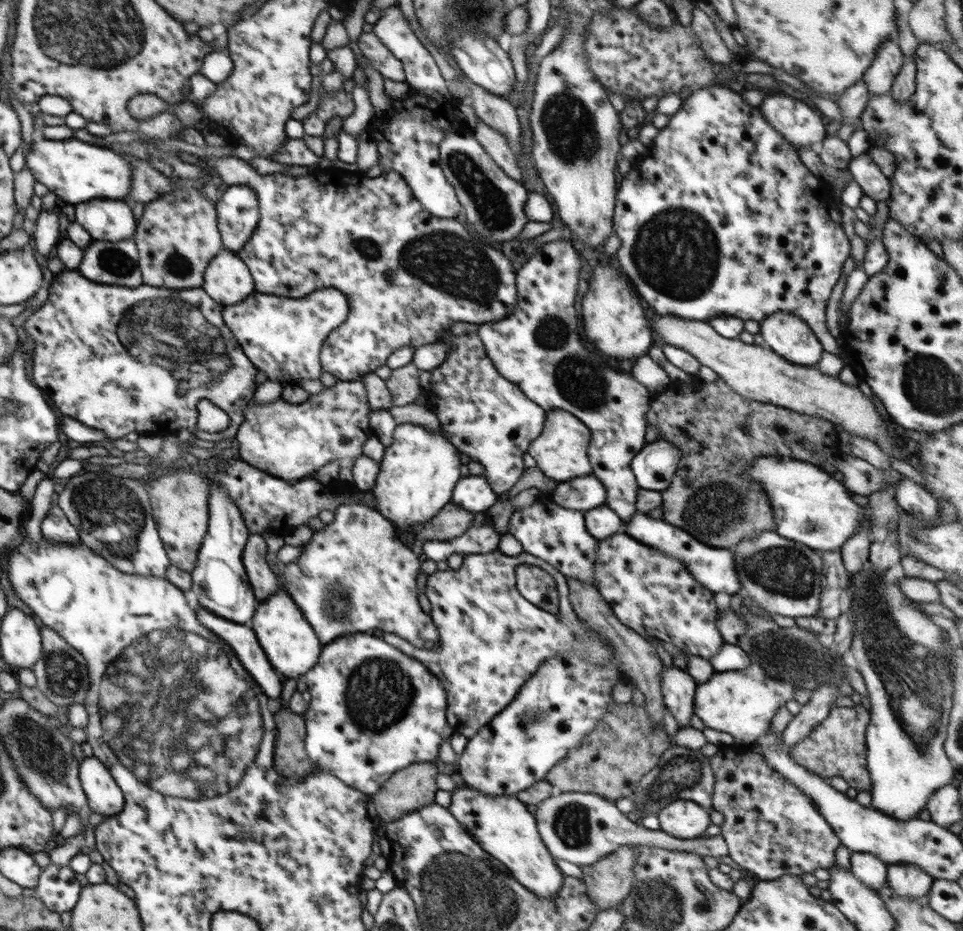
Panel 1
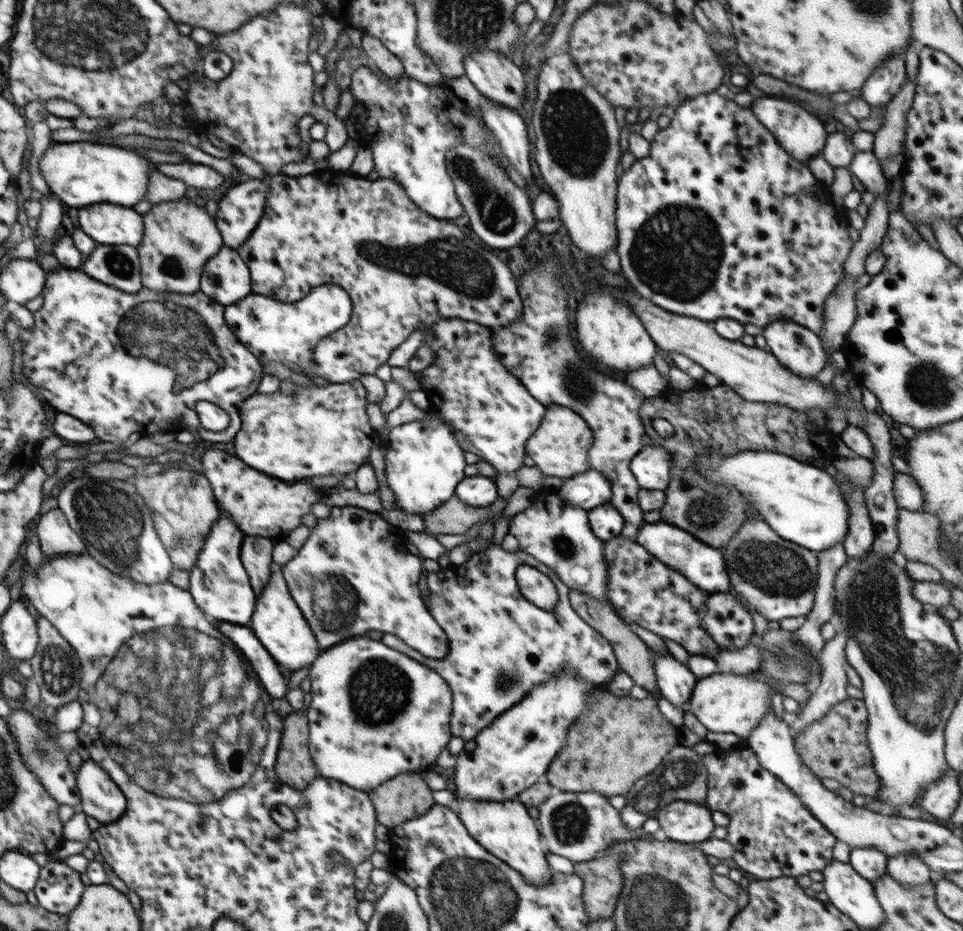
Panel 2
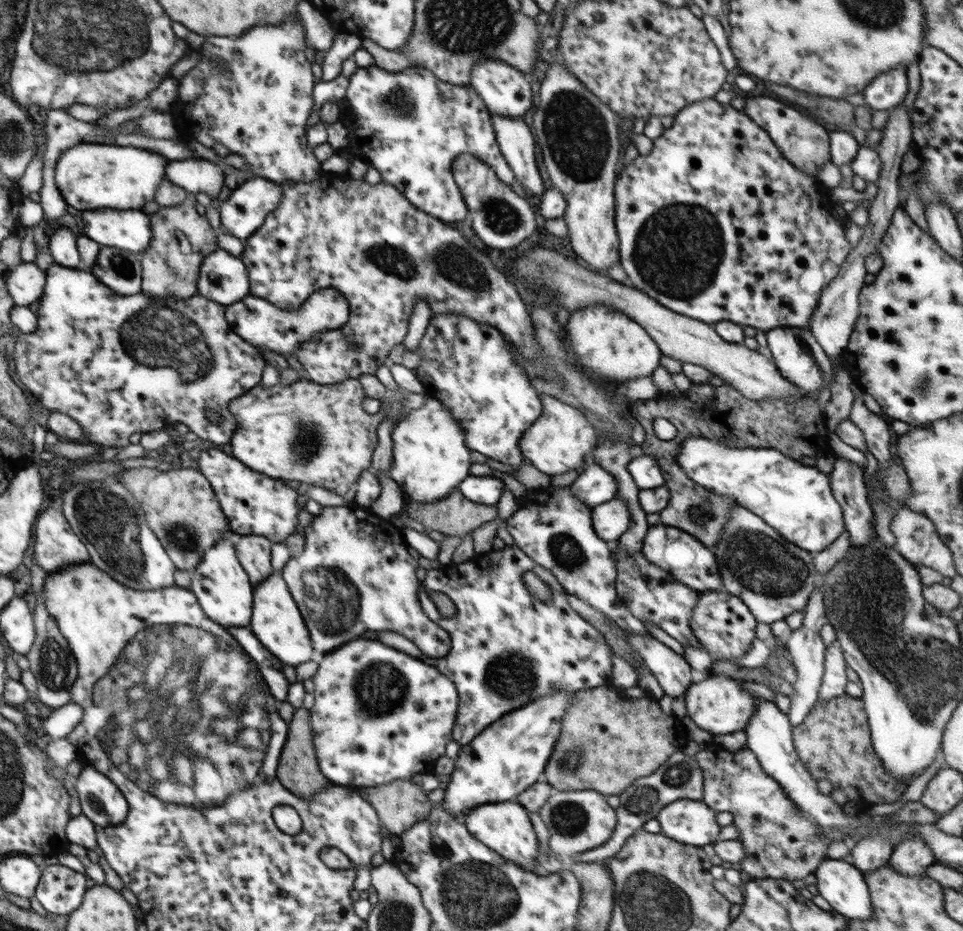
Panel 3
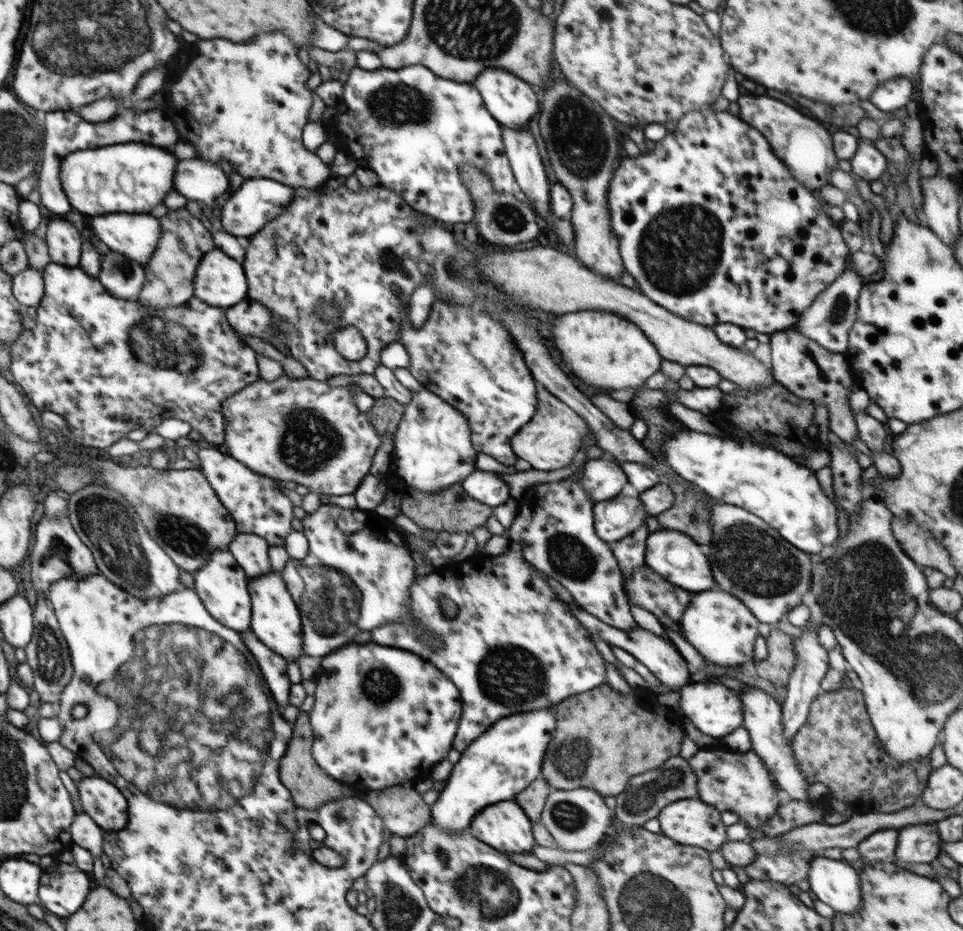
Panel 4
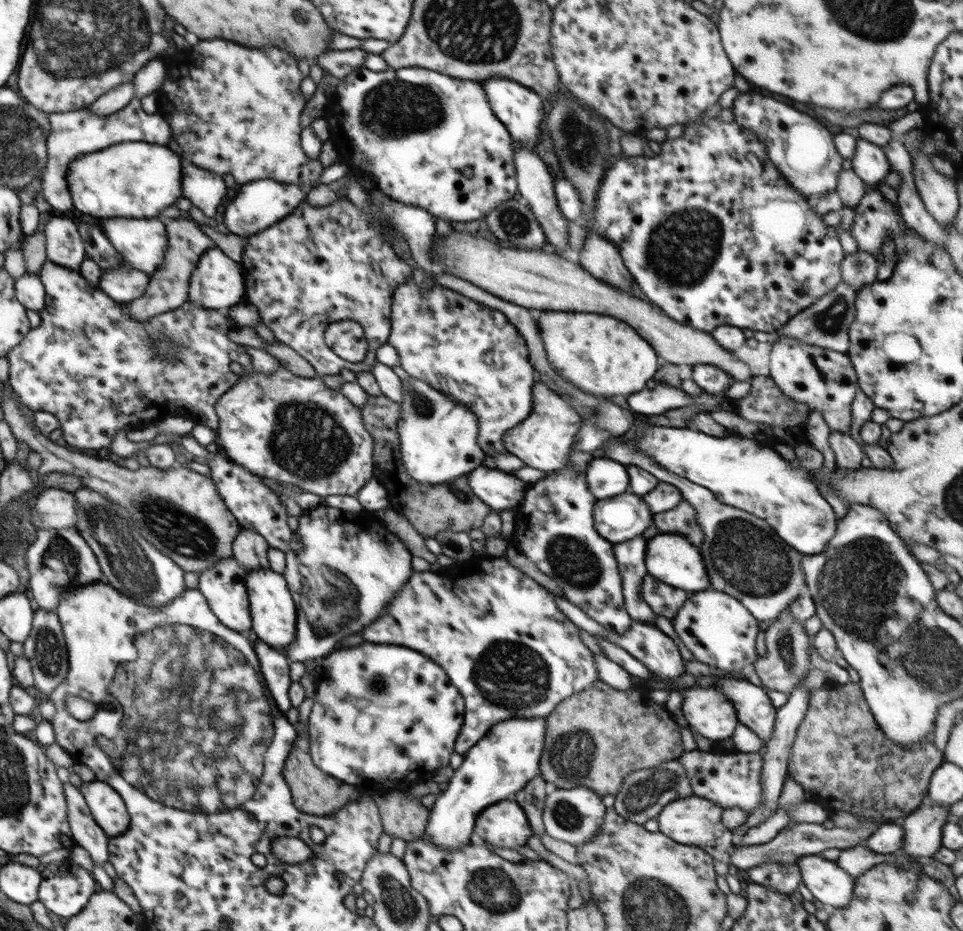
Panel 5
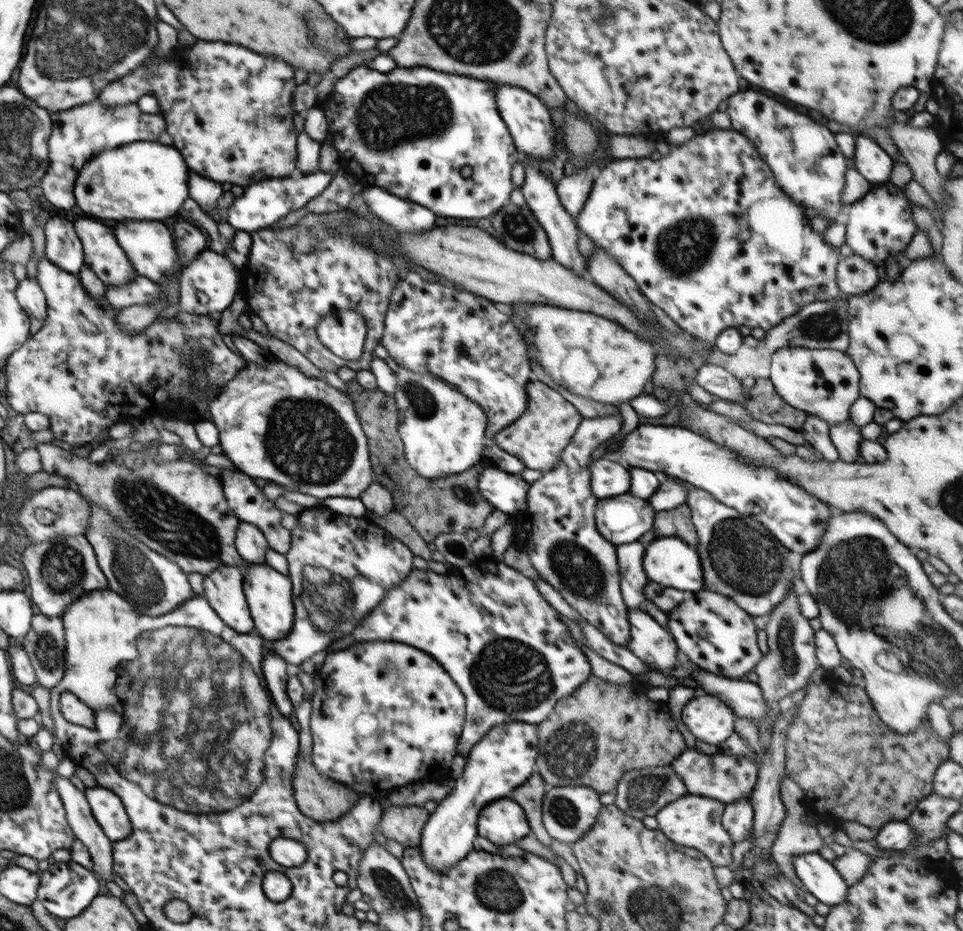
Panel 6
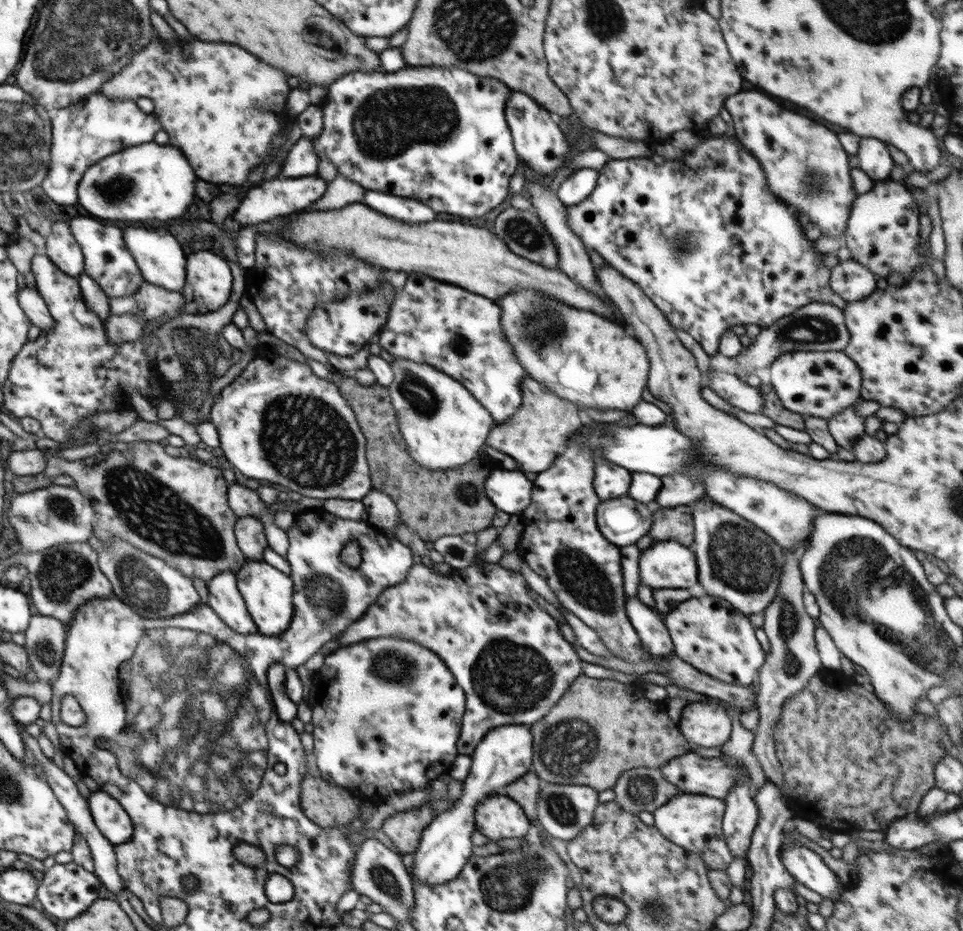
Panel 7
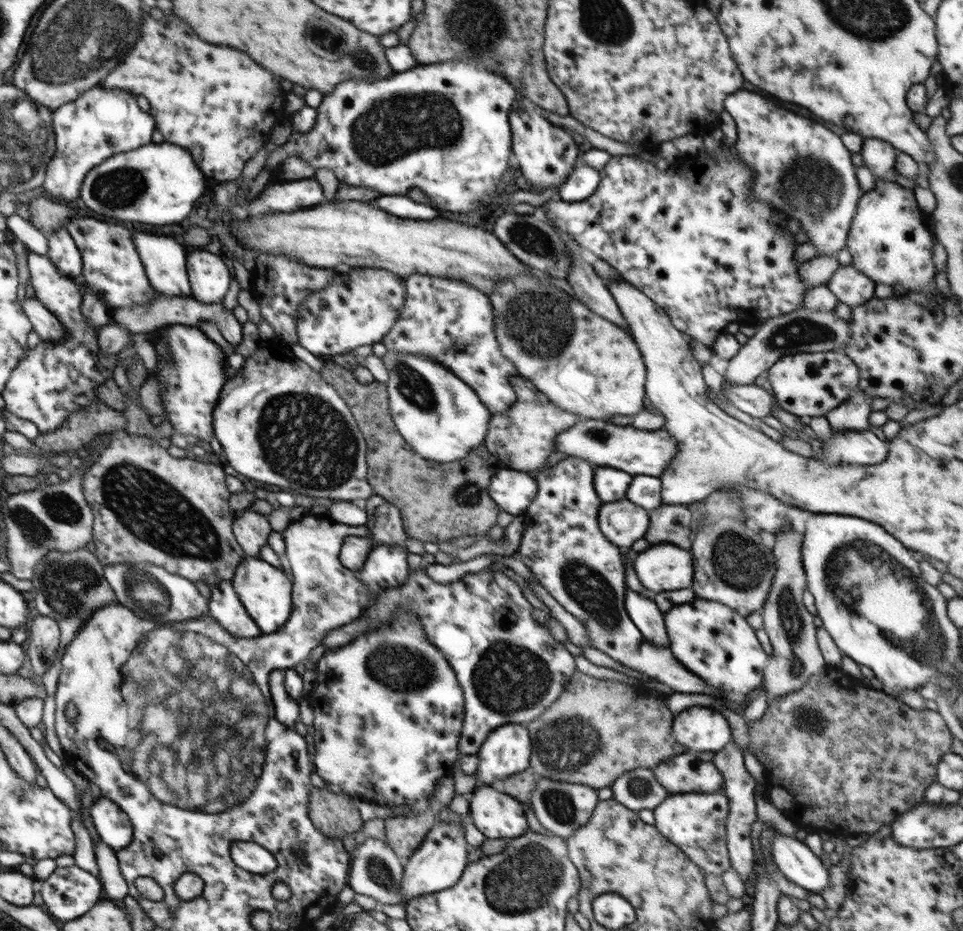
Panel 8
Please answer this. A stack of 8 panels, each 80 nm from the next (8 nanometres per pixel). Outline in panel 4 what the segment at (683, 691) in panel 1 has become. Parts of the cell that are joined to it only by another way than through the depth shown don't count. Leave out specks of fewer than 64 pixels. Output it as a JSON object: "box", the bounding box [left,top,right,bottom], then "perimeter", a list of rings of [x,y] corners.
{"box":[568,603,691,691],"perimeter":[[[570,603],[568,604],[568,607],[570,613],[572,613],[572,615],[574,615],[574,617],[591,632],[591,634],[608,642],[610,645],[623,648],[626,652],[635,656],[640,662],[646,665],[646,668],[649,668],[652,671],[652,674],[661,682],[661,684],[671,688],[671,691],[675,691],[681,686],[691,682],[689,677],[690,672],[686,667],[688,666],[688,662],[680,654],[680,651],[675,647],[672,641],[662,638],[661,636],[658,636],[649,630],[640,628],[639,626],[627,630],[617,629],[601,622],[598,618],[592,616],[592,614],[582,610],[578,605]]]}

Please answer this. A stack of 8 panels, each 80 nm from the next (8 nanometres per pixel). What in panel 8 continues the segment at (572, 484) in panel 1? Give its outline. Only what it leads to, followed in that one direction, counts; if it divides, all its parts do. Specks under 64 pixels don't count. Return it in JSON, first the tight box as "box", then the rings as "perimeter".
{"box":[593,466,633,503],"perimeter":[[[600,466],[594,472],[593,486],[603,503],[616,502],[625,498],[633,477],[622,470]]]}

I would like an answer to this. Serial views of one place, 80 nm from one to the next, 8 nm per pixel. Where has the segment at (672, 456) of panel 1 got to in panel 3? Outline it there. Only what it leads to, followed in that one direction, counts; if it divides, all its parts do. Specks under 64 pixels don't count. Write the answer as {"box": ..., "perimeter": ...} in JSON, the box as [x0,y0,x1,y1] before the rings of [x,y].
{"box":[628,453,664,490],"perimeter":[[[637,453],[628,462],[628,472],[632,475],[636,486],[642,490],[660,488],[664,486],[664,472],[660,468],[658,458],[647,453]]]}

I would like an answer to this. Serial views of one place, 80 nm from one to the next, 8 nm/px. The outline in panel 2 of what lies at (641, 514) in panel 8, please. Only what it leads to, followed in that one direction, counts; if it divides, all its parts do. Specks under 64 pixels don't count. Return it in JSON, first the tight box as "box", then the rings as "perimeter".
{"box":[587,502,624,540],"perimeter":[[[611,502],[590,509],[587,513],[592,532],[600,540],[610,540],[621,534],[624,526],[623,516]]]}

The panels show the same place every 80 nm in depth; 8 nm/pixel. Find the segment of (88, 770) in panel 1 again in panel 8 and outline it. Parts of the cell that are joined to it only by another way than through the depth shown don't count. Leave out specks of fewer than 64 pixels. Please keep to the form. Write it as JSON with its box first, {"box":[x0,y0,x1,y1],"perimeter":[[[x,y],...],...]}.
{"box":[90,797,132,852],"perimeter":[[[100,797],[90,807],[90,815],[98,836],[108,847],[118,852],[132,843],[131,820],[115,802]]]}

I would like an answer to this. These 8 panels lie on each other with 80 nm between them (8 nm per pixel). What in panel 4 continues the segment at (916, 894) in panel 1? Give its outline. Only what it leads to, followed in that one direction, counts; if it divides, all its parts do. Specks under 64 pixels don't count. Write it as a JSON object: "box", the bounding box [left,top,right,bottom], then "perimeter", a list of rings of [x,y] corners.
{"box":[895,823,940,863],"perimeter":[[[928,823],[928,824],[912,824],[910,826],[906,826],[900,830],[898,836],[898,843],[896,846],[895,855],[898,859],[905,863],[931,863],[936,860],[939,856],[940,848],[938,848],[938,843],[940,843],[940,836],[937,834],[937,830],[934,830],[935,826],[930,826],[930,824],[936,823]]]}

